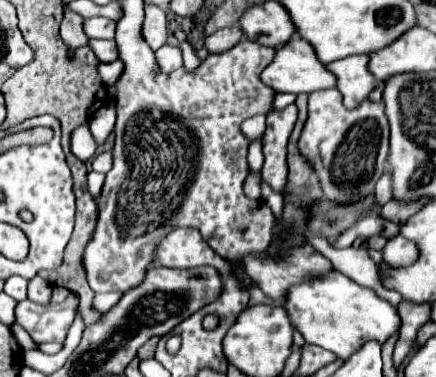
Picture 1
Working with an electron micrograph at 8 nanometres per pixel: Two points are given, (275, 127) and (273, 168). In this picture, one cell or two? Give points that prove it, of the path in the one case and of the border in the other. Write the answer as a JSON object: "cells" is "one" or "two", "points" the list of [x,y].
{"cells":"one","points":[[279,146]]}

